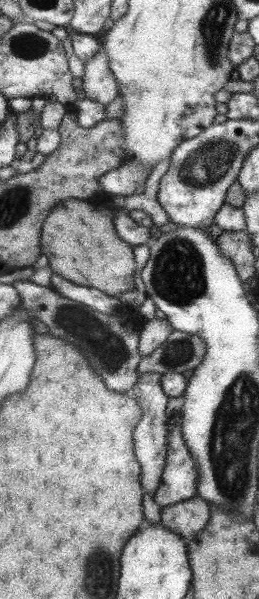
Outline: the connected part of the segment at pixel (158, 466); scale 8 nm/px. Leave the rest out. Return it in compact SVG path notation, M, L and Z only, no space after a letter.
M147 372L138 375L137 382L131 388L129 395L134 398L137 406L141 409L141 418L132 430L132 449L135 460L140 468L140 487L146 494L154 494L160 485L161 475L166 459L166 436L168 433L165 417L165 408L168 396L162 391L160 374Z

